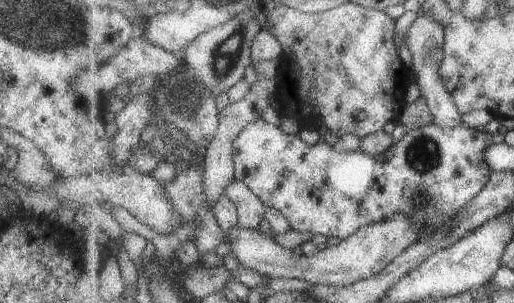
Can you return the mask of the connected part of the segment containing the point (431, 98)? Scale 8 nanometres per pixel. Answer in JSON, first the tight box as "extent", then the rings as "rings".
{"extent":[407,18,463,128],"rings":[[[417,18],[407,32],[407,46],[413,56],[414,70],[421,88],[421,94],[433,114],[433,123],[441,128],[455,128],[463,123],[463,113],[455,102],[452,92],[445,84],[440,70],[446,59],[446,28],[435,20],[435,18]]]}

